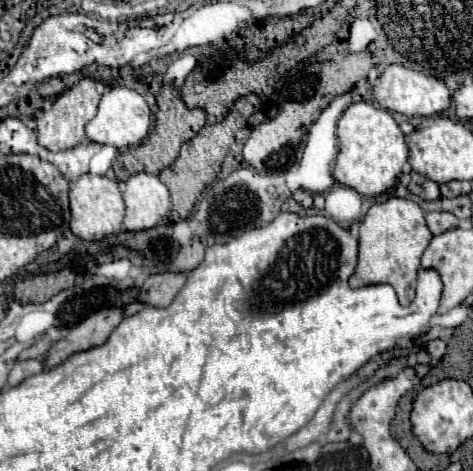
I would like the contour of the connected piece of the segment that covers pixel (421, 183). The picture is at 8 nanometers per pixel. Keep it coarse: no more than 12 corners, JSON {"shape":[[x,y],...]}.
{"shape":[[411,173],[407,189],[425,199],[437,201],[439,185],[423,175]]}

